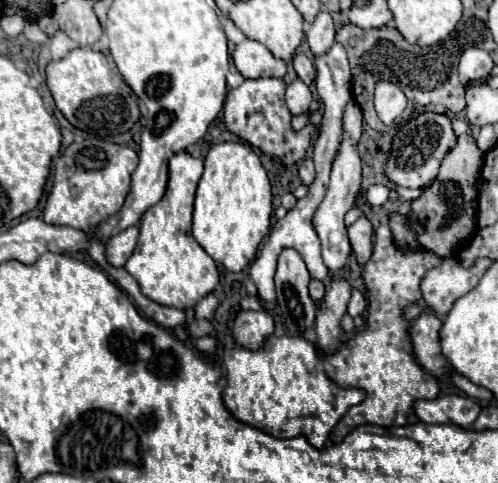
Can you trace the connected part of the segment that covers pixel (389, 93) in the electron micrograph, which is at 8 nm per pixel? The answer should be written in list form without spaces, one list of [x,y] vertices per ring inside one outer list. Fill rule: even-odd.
[[[379,82],[375,88],[375,110],[383,122],[395,122],[405,110],[407,98],[401,88],[393,82]]]

